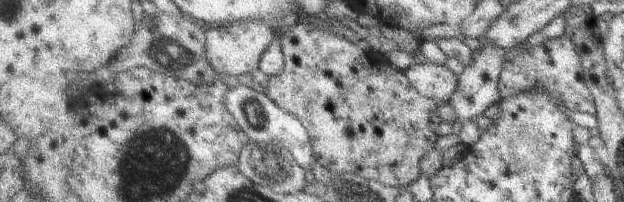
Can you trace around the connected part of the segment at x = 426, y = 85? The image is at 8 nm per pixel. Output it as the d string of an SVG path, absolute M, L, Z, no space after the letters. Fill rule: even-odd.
M430 62L411 65L406 73L425 97L432 98L439 104L450 102L461 83L461 75L454 73L447 66Z

